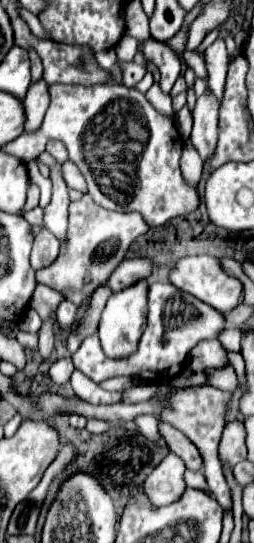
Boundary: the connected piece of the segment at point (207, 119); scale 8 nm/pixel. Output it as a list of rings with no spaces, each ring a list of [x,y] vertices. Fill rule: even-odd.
[[[204,92],[198,96],[196,106],[192,110],[194,128],[192,128],[192,144],[206,160],[212,156],[212,148],[216,148],[216,132],[218,132],[218,100],[212,92]]]

